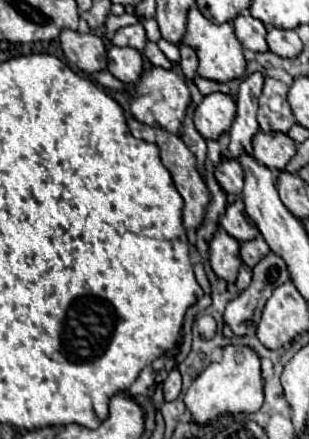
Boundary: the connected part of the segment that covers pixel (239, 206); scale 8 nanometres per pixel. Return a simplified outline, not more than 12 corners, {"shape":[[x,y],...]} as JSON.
{"shape":[[244,203],[228,205],[220,225],[244,243],[260,231],[248,221]]}

